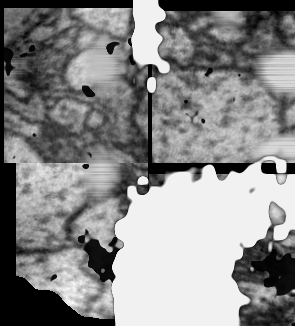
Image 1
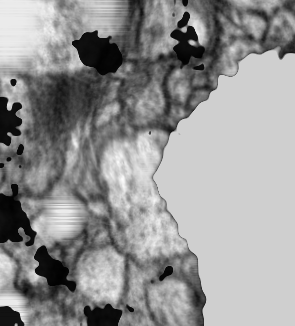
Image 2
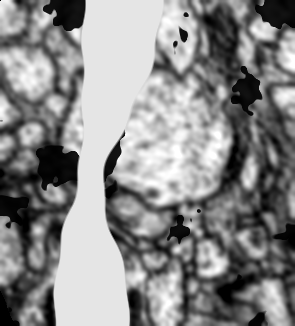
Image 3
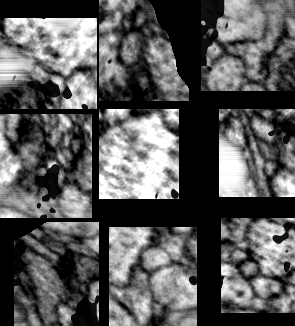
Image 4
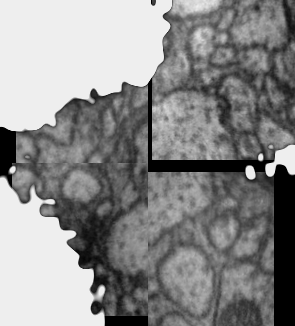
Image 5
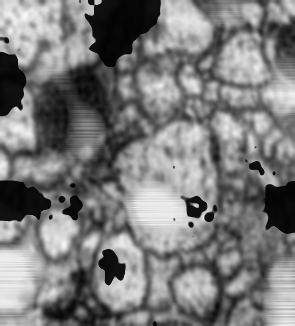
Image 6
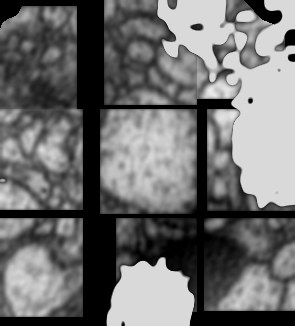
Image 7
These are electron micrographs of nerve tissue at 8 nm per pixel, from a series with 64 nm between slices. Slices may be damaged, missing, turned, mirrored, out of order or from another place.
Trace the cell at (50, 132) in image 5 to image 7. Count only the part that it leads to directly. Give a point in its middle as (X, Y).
(252, 294)

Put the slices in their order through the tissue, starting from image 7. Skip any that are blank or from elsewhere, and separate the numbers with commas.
7, 6, 2, 5, 3, 1, 4

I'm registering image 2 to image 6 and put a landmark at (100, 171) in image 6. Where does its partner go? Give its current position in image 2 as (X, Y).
(86, 182)

